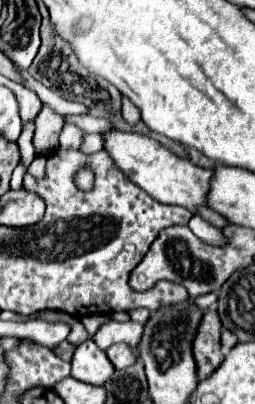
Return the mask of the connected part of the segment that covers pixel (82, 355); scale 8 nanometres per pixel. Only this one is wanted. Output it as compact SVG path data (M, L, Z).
M93 340L83 342L77 346L73 360L71 360L71 376L87 384L101 386L109 380L115 372L115 366L109 362L107 354L99 350Z

